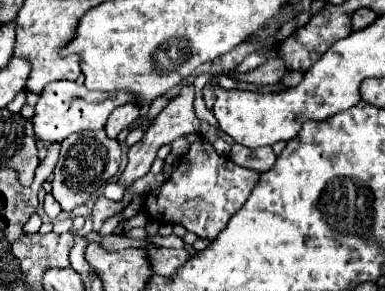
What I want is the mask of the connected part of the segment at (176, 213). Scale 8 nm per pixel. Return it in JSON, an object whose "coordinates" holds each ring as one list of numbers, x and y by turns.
{"coordinates":[[197,136,169,180,155,194,146,195,143,210,153,220,181,224,199,238,215,240,233,214,247,202,255,182,259,182,259,172,235,166,227,156,219,156,205,136]]}

